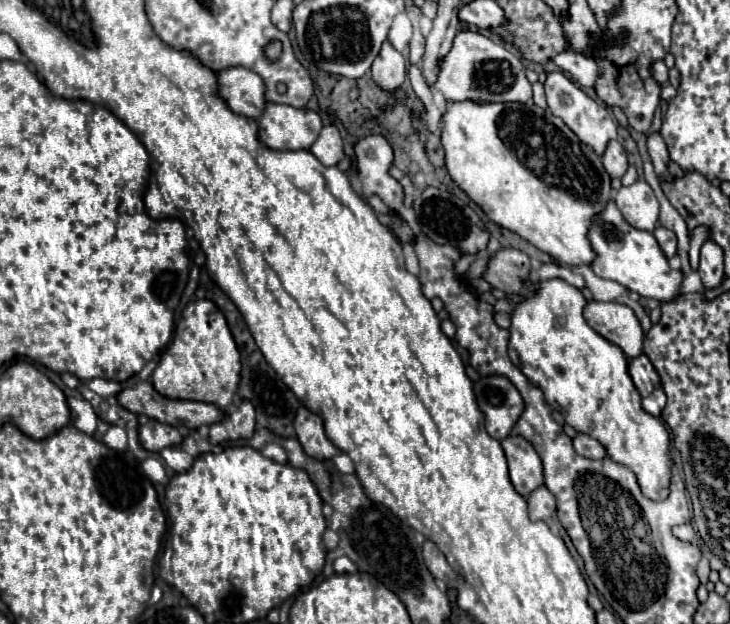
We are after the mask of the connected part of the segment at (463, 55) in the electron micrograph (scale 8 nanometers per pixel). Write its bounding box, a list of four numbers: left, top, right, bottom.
[435,31,531,103]

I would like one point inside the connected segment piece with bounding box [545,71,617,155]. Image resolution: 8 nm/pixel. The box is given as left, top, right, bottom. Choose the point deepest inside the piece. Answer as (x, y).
(590, 121)

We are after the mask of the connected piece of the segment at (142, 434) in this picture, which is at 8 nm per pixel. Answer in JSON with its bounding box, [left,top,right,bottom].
[139,419,183,453]

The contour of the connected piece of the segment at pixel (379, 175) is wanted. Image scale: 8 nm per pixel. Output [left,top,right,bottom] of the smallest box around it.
[355,135,403,213]

